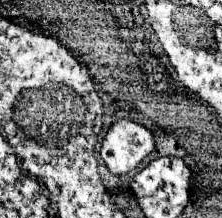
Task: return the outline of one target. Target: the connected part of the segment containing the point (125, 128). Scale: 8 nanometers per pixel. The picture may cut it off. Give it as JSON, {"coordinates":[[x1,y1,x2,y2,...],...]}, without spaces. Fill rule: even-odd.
{"coordinates":[[120,120,106,132,100,158,112,174,128,174,154,150,154,136,148,128,132,122]]}

